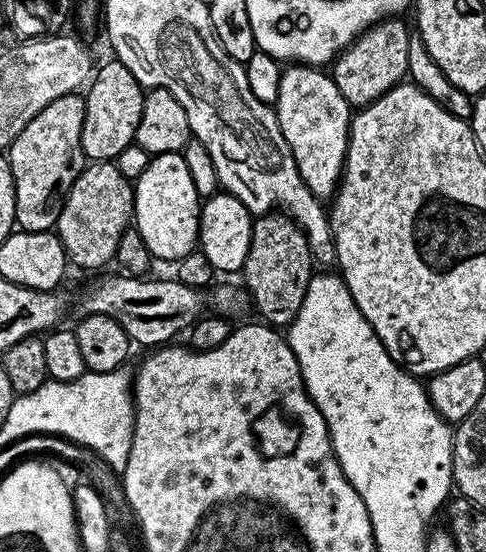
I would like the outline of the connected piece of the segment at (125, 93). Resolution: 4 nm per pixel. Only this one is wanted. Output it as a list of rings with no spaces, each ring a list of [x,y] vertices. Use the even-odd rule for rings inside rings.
[[[110,60],[96,67],[87,89],[84,91],[85,115],[83,116],[83,136],[81,137],[81,147],[89,162],[112,162],[123,152],[123,148],[134,145],[139,128],[139,120],[143,116],[143,104],[145,103],[146,91],[131,76],[131,72],[122,62]]]

